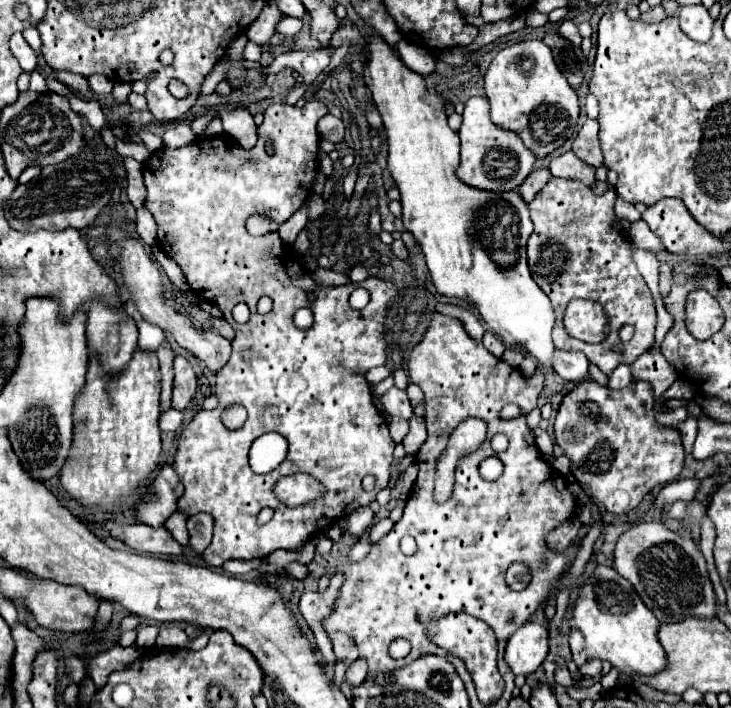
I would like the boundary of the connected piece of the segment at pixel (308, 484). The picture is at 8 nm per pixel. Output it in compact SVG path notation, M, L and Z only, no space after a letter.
M290 474L276 482L274 494L284 506L302 506L320 500L320 496L324 496L324 486L308 474Z

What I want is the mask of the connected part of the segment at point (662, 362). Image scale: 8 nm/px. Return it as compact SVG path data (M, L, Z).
M656 344L648 352L644 352L632 364L632 372L634 372L636 380L646 380L646 382L652 384L655 400L662 396L666 392L666 388L678 378L678 374L674 372L674 368L662 356L660 344Z

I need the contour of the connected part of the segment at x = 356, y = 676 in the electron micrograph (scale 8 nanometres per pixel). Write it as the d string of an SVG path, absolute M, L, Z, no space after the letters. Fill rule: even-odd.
M358 658L348 670L346 670L346 682L350 688L360 686L366 680L366 662L362 658Z

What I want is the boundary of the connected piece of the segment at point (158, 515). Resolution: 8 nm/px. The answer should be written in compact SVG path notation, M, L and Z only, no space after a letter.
M164 466L156 476L152 488L148 488L146 496L136 504L138 520L152 528L158 528L166 522L166 518L178 510L176 486L180 478L172 466Z

